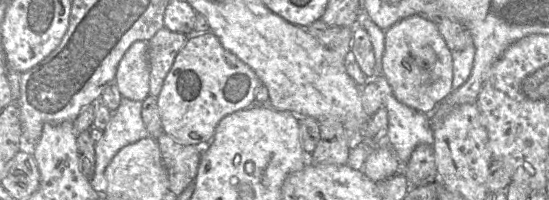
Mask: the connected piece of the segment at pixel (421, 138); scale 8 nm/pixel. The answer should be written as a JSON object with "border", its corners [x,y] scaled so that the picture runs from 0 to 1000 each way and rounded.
{"border":[[[685,370],[672,405],[681,405],[689,425],[698,490],[698,530],[705,550],[703,720],[719,755],[736,835],[761,725],[789,725],[791,685],[783,580],[727,510],[696,370]]]}

